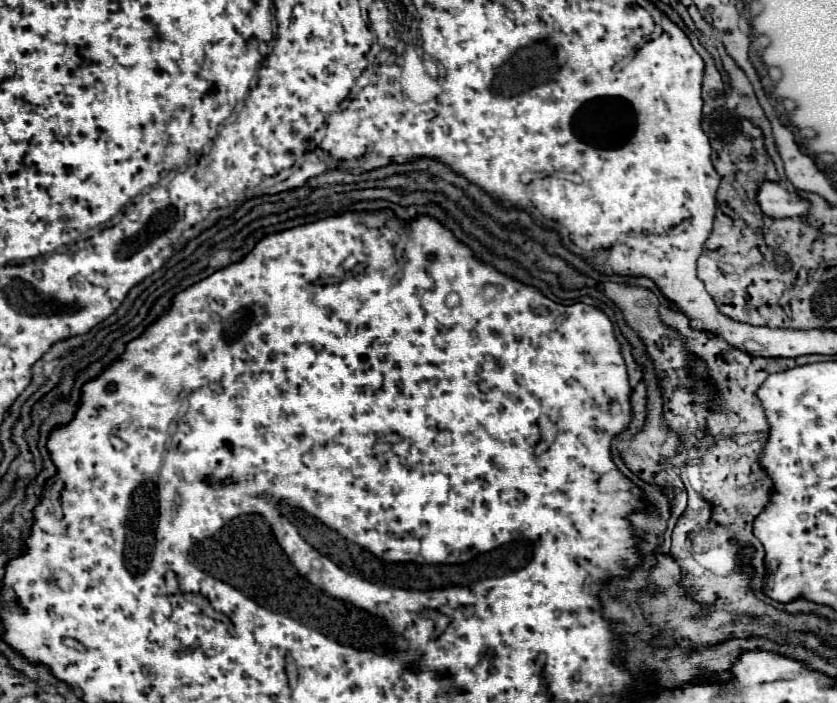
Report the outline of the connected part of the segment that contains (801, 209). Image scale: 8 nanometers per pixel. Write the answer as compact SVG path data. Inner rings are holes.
M763 181L759 185L759 207L767 217L785 219L785 217L801 217L809 209L809 201L801 199L797 193L789 193L779 183Z

